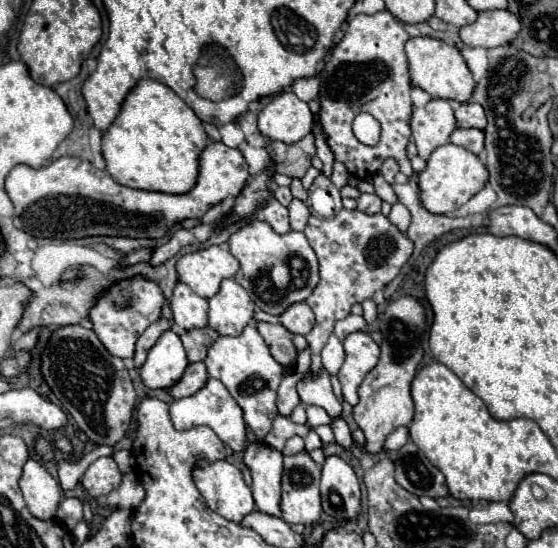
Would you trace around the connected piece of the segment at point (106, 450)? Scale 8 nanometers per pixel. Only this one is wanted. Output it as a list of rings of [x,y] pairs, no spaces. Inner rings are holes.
[[[96,447],[94,451],[86,453],[86,455],[82,457],[82,461],[78,461],[78,463],[70,463],[70,461],[56,461],[56,465],[58,465],[58,479],[60,479],[62,489],[64,489],[64,491],[66,491],[66,489],[74,489],[74,487],[76,487],[76,483],[80,481],[80,477],[84,475],[86,467],[88,467],[94,459],[98,459],[98,457],[112,455],[112,451],[114,451],[112,447]]]

